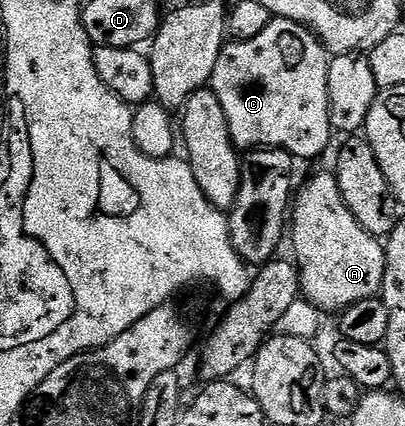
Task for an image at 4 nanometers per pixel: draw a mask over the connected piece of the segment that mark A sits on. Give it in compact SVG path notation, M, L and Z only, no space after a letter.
M333 172L318 173L299 193L297 190L292 201L292 233L293 229L292 257L298 267L298 278L302 280L301 296L310 301L319 311L337 314L350 305L381 294L386 266L386 250L383 242L368 231L364 231L360 223L356 223L356 215L348 211L344 203L344 195L340 195L337 176Z

